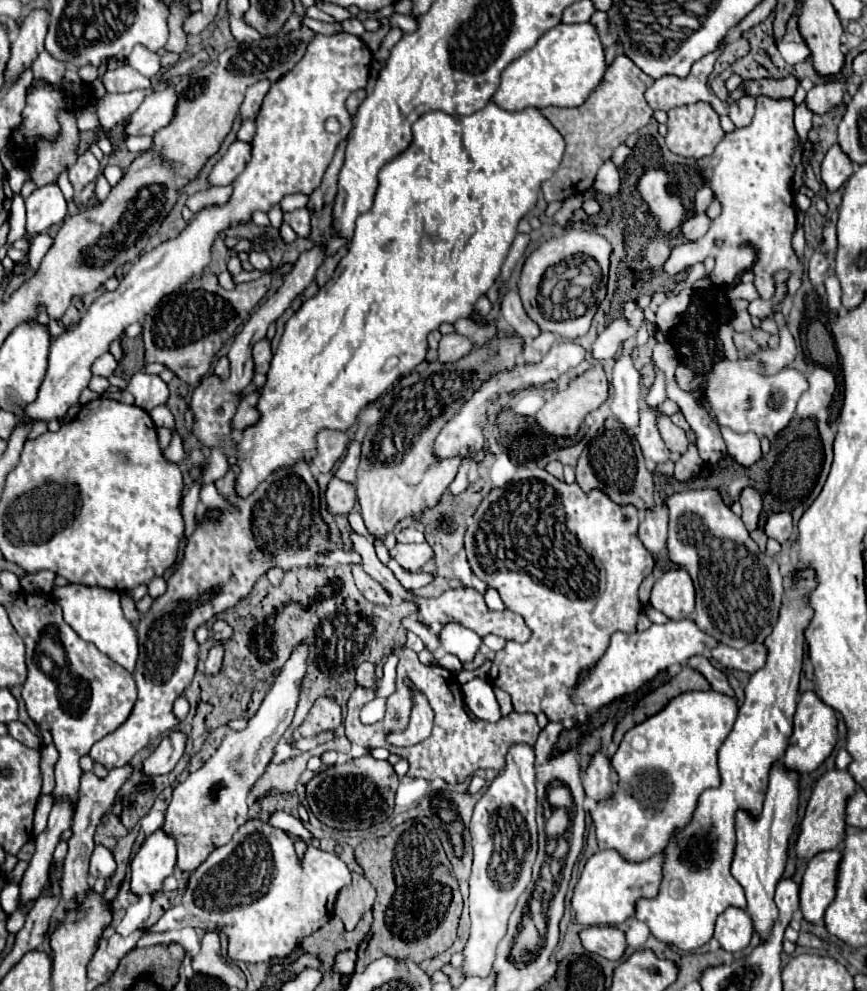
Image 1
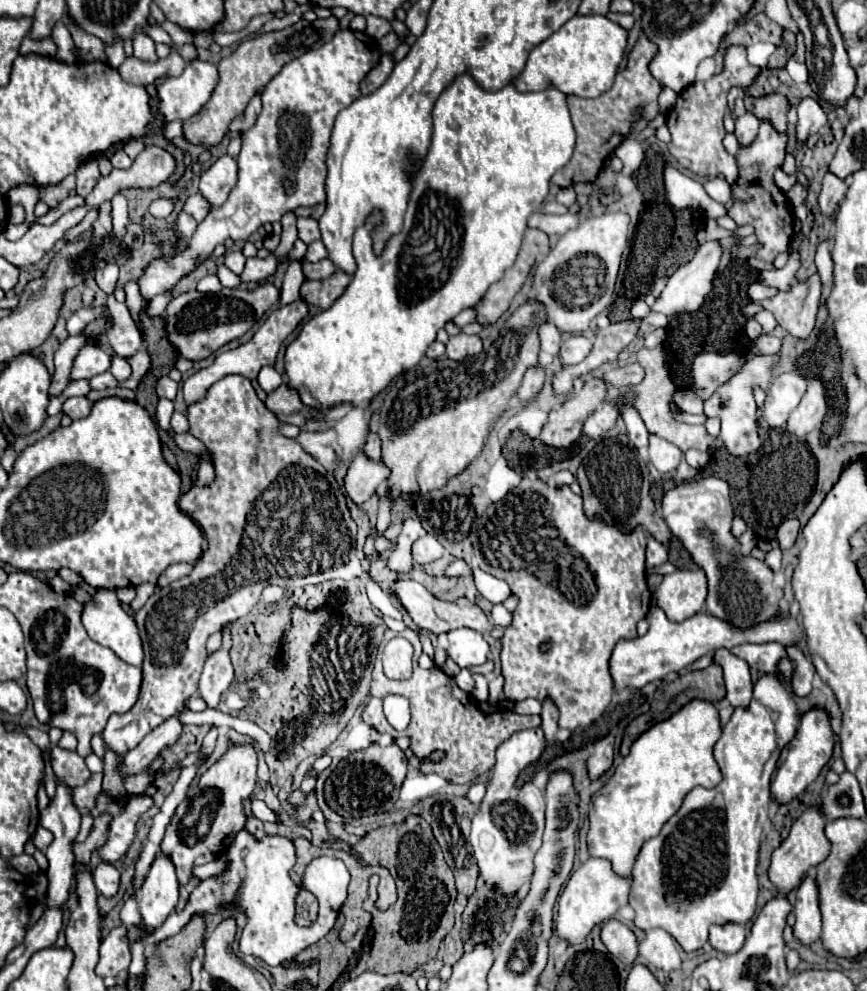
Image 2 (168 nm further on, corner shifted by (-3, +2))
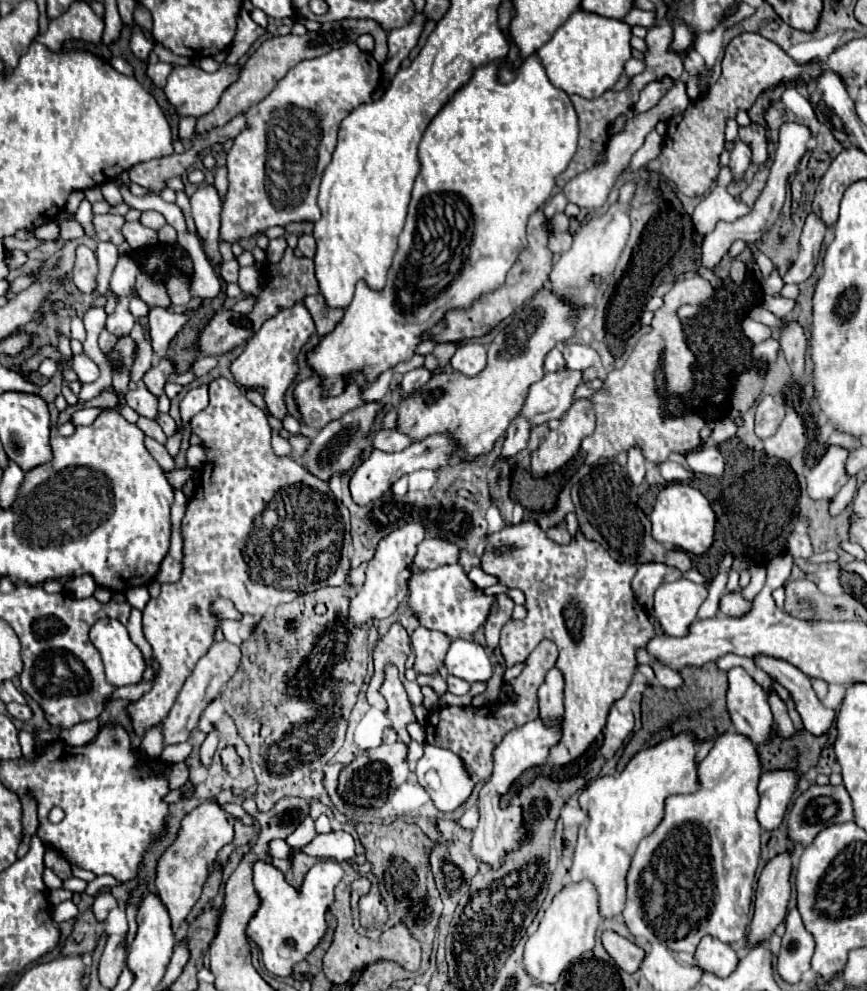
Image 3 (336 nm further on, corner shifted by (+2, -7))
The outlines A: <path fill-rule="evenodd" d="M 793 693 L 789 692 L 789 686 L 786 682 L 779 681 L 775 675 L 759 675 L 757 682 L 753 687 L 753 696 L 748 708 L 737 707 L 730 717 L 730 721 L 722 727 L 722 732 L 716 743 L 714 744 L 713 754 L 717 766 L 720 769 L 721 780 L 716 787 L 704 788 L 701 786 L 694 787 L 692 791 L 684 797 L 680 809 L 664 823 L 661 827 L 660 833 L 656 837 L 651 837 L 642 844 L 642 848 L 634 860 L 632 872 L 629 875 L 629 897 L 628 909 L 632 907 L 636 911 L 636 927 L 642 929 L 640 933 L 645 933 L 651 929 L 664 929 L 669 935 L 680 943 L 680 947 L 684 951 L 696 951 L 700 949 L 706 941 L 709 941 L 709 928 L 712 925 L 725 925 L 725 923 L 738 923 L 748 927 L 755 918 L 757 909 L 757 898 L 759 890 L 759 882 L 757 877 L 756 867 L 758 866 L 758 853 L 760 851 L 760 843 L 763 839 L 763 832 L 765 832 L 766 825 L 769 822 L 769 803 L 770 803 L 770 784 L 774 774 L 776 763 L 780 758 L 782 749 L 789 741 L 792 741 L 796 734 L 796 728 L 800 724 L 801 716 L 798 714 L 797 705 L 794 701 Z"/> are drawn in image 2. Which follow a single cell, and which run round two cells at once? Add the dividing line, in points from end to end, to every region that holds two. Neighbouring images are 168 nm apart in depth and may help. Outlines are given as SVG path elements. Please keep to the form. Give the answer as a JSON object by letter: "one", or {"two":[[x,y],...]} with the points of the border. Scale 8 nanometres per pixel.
{"A":"one"}

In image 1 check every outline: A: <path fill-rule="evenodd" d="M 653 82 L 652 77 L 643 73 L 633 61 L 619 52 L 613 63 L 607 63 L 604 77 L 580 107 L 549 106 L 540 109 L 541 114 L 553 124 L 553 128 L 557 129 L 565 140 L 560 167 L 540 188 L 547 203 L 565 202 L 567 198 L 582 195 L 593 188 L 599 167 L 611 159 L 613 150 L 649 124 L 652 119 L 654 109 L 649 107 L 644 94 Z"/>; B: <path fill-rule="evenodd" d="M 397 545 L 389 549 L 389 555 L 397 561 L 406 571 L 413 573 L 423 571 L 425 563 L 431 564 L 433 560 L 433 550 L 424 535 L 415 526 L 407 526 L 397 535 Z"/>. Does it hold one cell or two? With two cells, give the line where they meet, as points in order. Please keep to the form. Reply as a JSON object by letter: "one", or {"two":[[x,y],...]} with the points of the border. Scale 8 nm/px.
{"A":"one","B":{"two":[[397,542],[411,543],[424,542]]}}

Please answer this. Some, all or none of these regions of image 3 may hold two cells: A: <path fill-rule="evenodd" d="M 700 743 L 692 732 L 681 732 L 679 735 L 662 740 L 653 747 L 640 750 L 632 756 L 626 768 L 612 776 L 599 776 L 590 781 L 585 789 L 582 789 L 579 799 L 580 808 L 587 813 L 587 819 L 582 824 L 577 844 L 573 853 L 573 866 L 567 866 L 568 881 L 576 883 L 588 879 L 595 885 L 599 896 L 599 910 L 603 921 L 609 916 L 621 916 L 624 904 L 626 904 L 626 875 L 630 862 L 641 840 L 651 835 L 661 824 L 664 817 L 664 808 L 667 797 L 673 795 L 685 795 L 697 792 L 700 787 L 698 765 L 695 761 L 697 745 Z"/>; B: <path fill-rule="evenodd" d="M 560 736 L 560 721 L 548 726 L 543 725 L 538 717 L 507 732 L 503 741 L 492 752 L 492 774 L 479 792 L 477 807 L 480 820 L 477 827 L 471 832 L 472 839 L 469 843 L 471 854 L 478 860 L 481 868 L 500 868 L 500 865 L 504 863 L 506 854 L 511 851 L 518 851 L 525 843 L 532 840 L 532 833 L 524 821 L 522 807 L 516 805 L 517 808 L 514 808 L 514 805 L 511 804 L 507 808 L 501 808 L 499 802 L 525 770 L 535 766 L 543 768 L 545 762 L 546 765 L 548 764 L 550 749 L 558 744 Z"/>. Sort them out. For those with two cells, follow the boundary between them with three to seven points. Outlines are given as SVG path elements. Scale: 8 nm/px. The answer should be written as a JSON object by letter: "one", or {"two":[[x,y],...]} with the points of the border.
{"A":"one","B":"one"}

